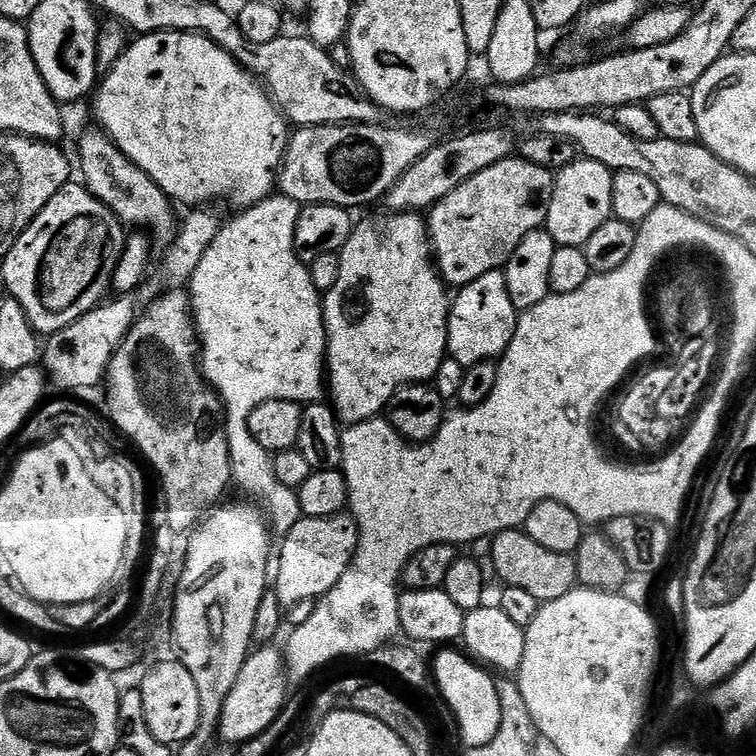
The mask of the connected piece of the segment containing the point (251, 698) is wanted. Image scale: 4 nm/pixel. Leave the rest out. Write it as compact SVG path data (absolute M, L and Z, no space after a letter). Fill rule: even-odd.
M276 646L260 647L249 652L248 661L242 666L238 682L234 690L230 690L220 715L219 739L221 736L226 743L233 746L247 744L249 740L255 740L257 736L269 731L279 721L290 696L290 691L288 692L290 677L286 671L285 653L281 649L279 652L278 649L272 648Z

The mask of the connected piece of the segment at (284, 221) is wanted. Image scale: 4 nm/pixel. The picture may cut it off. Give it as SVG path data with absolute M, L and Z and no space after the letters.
M273 194L225 223L214 242L202 254L190 281L192 315L198 333L201 377L221 399L226 418L224 433L231 458L231 481L264 507L271 529L280 536L303 519L299 493L283 486L274 475L273 455L250 433L249 416L262 402L317 403L326 392L328 339L324 325L324 301L314 286L309 265L296 253L296 227L301 204L289 196Z

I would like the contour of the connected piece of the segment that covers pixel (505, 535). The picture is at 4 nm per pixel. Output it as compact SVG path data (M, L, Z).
M523 530L500 532L491 541L491 544L492 553L490 553L490 559L495 562L499 579L507 587L526 590L529 594L534 594L534 598L541 602L553 600L554 598L562 598L562 594L566 594L571 588L577 587L575 555L567 552L546 550L546 546L538 546L538 542L534 542L534 538L530 538L528 533Z

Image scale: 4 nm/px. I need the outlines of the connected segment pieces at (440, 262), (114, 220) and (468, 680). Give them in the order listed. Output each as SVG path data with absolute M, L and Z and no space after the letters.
M509 158L462 182L458 190L446 194L446 198L438 201L435 208L431 209L426 223L432 241L434 264L444 277L445 285L459 290L474 282L474 278L482 278L482 274L503 269L514 250L518 250L518 242L522 242L526 234L545 227L553 183L554 176L549 169L534 166L523 158Z
M69 182L61 192L54 194L54 198L50 198L50 202L46 202L44 209L18 237L11 250L3 253L7 295L23 306L37 333L53 334L62 331L64 327L83 318L88 311L94 311L105 303L104 295L112 288L112 275L122 258L125 239L126 228L122 221L83 183Z
M452 650L437 651L440 653L437 654L436 660L434 656L434 684L440 687L445 702L452 707L452 712L456 715L456 724L460 727L460 736L466 742L465 745L468 748L486 746L486 742L490 742L498 734L503 720L503 708L496 689L497 681L491 680L487 676L489 673L479 663L469 659L463 651L460 651L461 653L448 651Z

